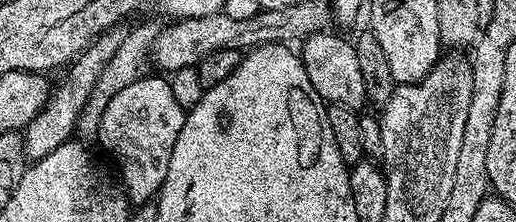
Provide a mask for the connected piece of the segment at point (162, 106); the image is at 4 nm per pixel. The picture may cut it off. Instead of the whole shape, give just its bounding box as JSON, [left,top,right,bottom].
[95,74,186,206]

